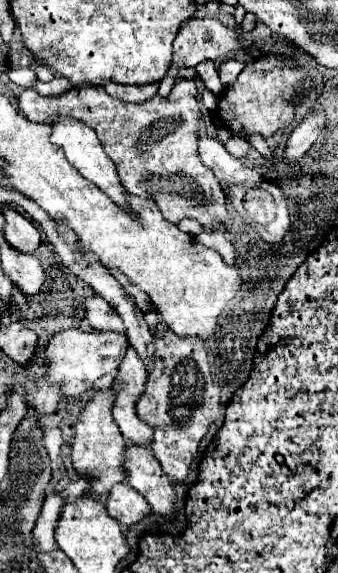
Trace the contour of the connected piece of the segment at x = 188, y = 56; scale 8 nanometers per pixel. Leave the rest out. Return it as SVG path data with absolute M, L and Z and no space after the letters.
M198 17L190 19L188 23L182 25L180 33L178 33L176 39L174 39L174 61L172 61L172 67L170 67L168 75L160 81L158 95L166 97L166 95L172 91L174 81L176 81L176 75L178 75L180 69L184 69L184 67L196 67L198 63L202 63L202 61L206 61L206 59L212 59L212 61L214 61L214 59L226 57L226 55L232 53L232 51L244 51L244 53L250 55L250 57L262 57L262 51L252 49L252 47L246 47L246 45L240 41L240 33L238 33L236 29L226 27L224 23L220 23L220 21L216 21L216 19L208 19L208 17L206 17L206 19L198 19Z

